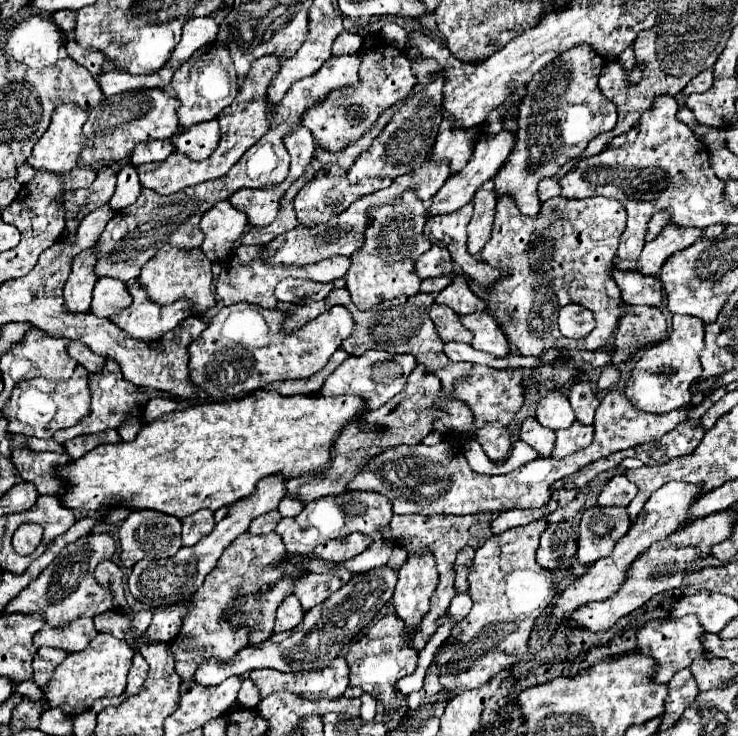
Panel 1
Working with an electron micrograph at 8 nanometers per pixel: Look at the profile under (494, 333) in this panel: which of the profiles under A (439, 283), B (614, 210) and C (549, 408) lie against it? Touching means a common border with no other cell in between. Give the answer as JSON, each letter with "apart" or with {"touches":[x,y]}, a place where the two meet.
{"A":"apart","B":{"touches":[501,329]},"C":"apart"}

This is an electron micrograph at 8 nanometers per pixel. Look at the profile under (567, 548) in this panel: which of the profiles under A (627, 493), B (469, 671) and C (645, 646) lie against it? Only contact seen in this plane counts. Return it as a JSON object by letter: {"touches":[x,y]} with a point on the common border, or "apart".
{"A":"apart","B":{"touches":[538,544]},"C":"apart"}

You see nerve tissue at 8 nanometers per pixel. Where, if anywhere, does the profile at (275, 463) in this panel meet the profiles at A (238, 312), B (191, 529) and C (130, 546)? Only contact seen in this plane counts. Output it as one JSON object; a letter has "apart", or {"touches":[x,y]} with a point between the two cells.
{"A":{"touches":[237,397]},"B":{"touches":[197,511]},"C":{"touches":[157,511]}}

